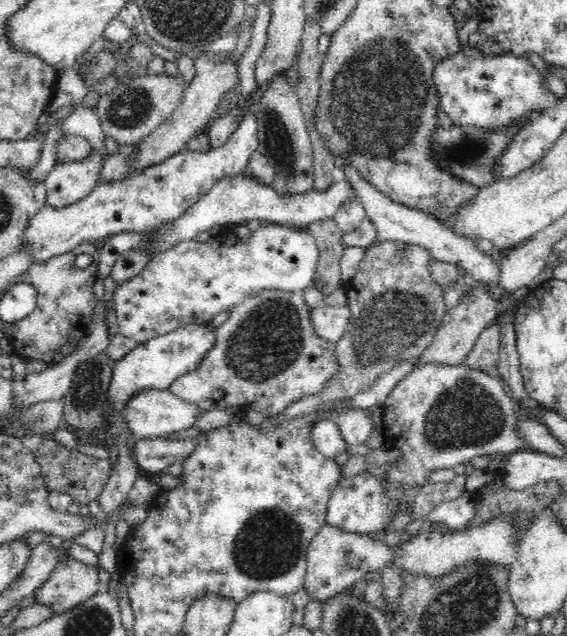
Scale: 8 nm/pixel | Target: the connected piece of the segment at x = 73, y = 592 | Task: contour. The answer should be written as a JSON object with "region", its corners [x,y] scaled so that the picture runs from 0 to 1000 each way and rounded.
{"region":[[[115,876],[62,929],[62,948],[88,953],[97,967],[111,965],[171,934],[175,901],[168,890]]]}

